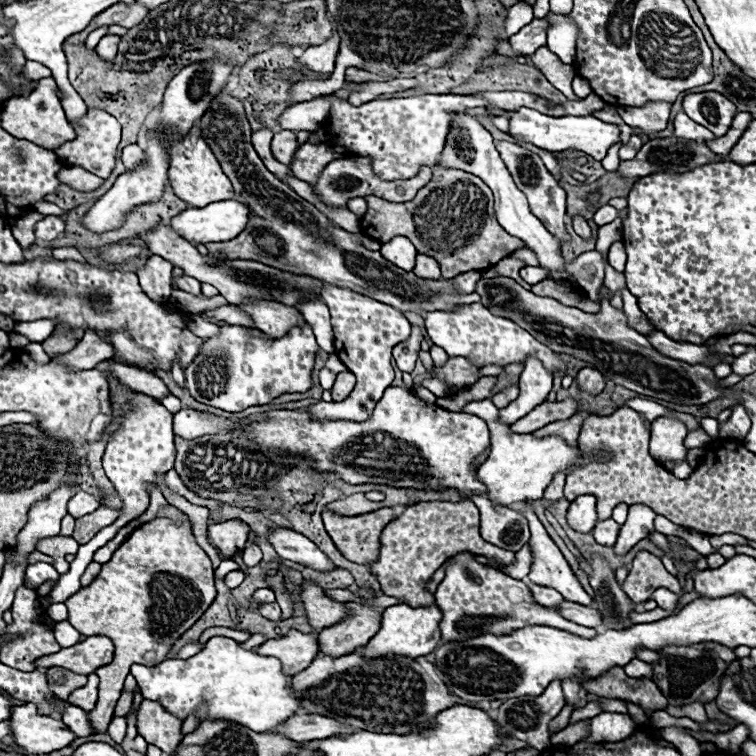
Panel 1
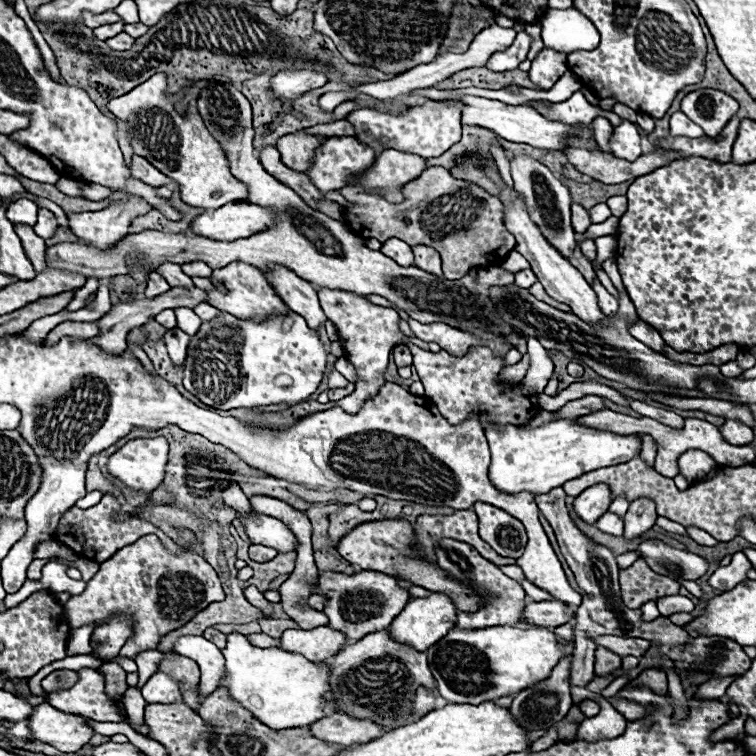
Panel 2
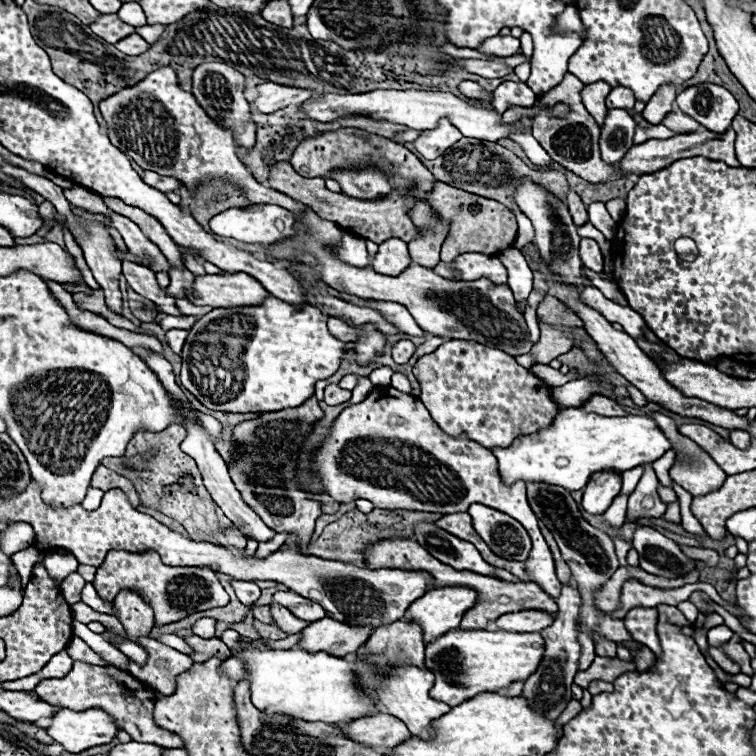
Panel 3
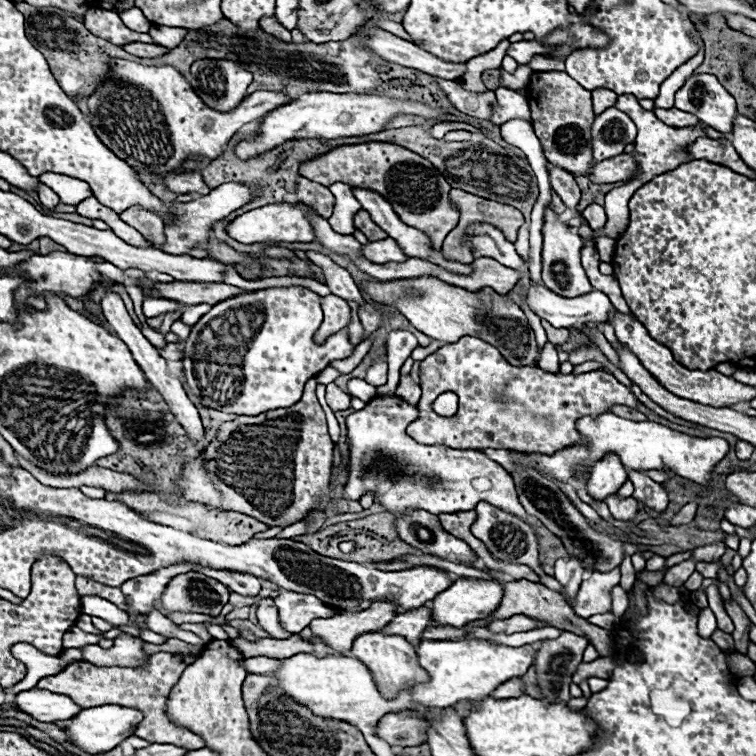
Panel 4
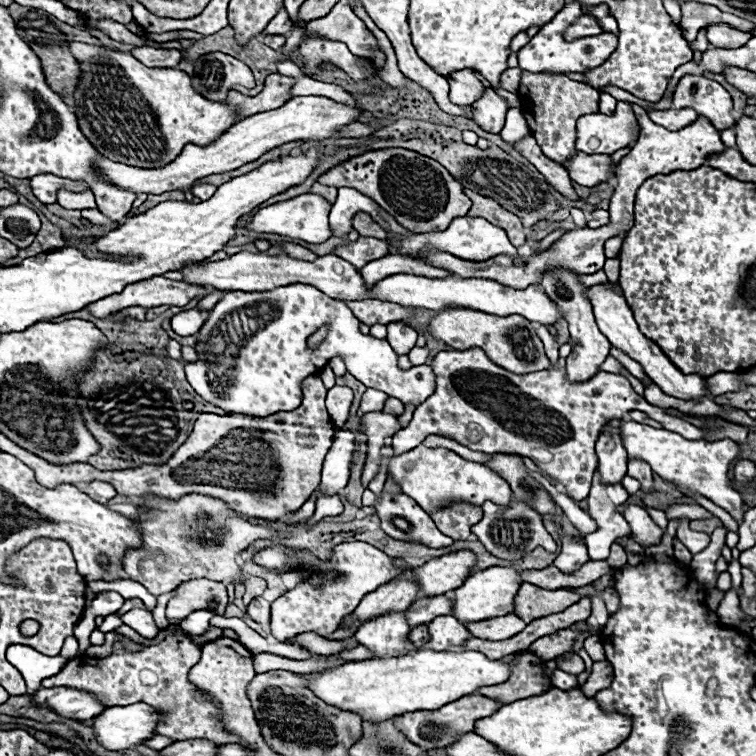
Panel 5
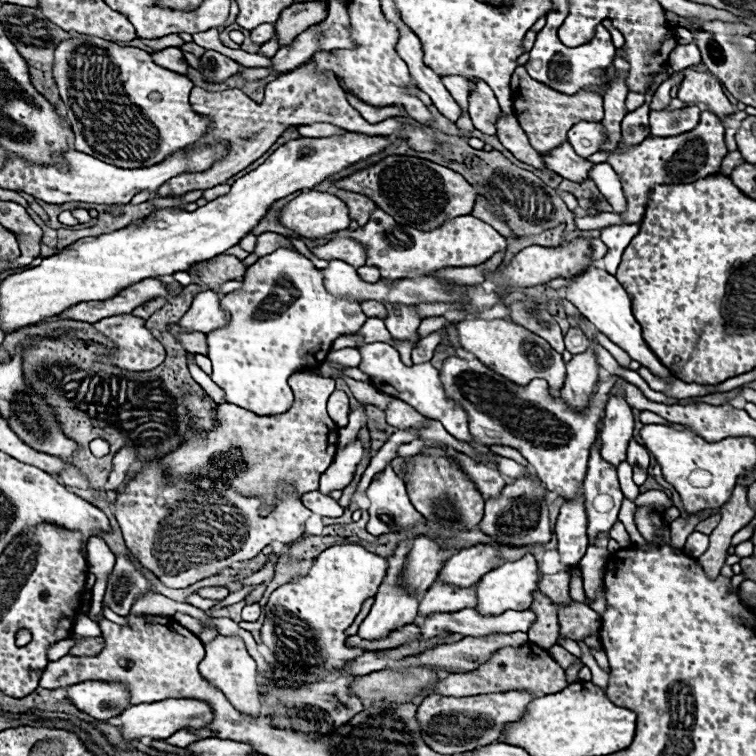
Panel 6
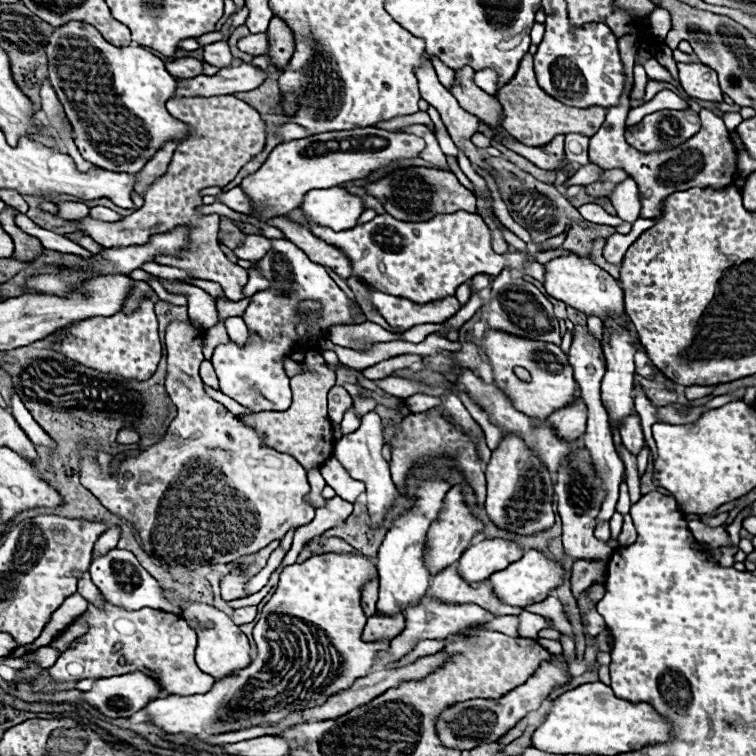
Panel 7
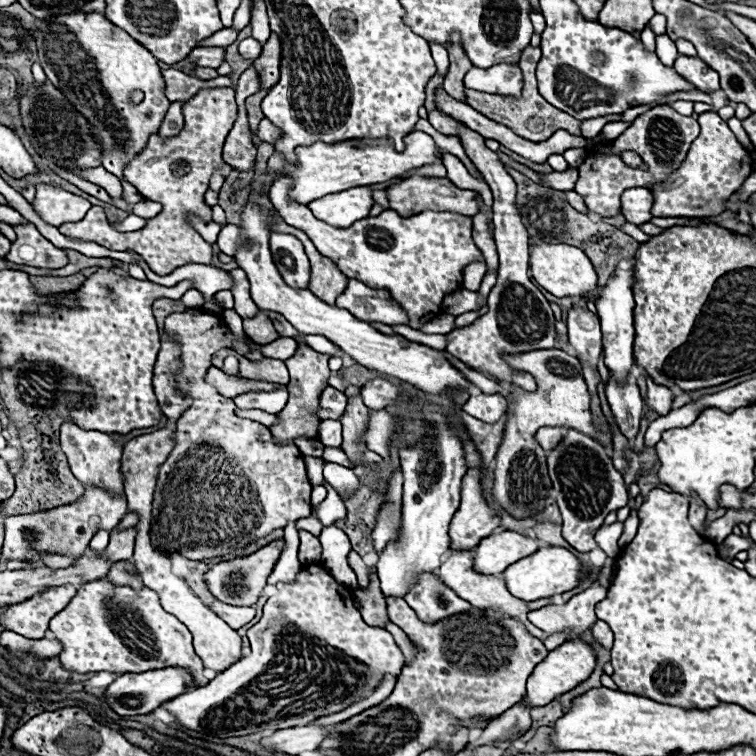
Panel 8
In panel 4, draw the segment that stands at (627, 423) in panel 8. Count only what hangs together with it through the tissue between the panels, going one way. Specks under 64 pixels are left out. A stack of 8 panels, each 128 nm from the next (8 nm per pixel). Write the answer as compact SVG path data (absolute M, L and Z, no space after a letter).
M628 472L628 474L630 474L630 480L634 484L634 494L632 494L634 500L646 504L648 508L652 508L656 512L666 510L666 506L668 506L668 494L662 488L662 484L650 480L648 476L644 476L640 472Z

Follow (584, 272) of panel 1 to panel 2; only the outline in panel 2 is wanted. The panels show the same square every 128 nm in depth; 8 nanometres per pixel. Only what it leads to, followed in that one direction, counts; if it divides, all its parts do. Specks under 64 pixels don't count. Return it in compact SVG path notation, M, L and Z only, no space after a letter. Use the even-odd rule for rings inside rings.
M608 235L601 236L594 241L596 241L597 250L596 262L601 267L605 260L614 257L618 246L617 239L612 235ZM596 277L591 287L597 295L601 311L607 316L615 316L619 308L618 300L602 286Z

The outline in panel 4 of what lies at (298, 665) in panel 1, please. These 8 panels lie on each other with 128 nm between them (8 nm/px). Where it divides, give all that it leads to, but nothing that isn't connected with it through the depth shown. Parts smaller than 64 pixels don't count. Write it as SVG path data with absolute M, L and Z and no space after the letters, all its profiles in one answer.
M376 602L372 604L372 608L364 612L356 612L356 614L342 612L330 618L312 620L310 630L322 644L334 648L340 654L346 654L352 650L352 644L358 636L366 632L382 630L384 624L392 620L392 616L396 616L396 610L392 608L392 604Z

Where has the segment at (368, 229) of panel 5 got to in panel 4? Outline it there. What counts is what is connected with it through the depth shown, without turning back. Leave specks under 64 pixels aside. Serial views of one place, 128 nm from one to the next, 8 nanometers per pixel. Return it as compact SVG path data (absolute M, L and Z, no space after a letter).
M358 210L358 212L354 214L354 226L356 226L356 230L364 232L364 234L368 236L368 240L372 240L372 242L384 240L384 238L388 236L382 228L378 228L378 226L372 222L372 218L370 218L370 214L368 214L366 210Z

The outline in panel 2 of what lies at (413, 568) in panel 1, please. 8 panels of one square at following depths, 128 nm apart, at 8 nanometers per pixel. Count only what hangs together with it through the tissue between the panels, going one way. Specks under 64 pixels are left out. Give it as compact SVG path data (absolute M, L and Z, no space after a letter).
M456 510L450 516L442 516L442 514L420 514L416 518L416 522L412 524L414 532L416 532L416 546L414 550L422 554L424 560L428 560L430 564L436 564L436 544L442 538L452 538L458 542L466 542L470 546L474 546L486 560L498 564L498 566L506 566L506 564L514 564L516 560L512 558L504 558L500 554L496 554L484 540L480 540L478 536L478 516L474 510Z

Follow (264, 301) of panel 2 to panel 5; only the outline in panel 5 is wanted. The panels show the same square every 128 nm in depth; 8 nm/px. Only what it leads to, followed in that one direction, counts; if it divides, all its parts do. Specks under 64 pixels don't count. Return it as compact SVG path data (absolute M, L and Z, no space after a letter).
M154 276L154 278L144 280L140 284L130 284L128 288L124 288L124 292L120 292L116 296L108 296L104 300L92 302L88 306L88 310L96 318L104 318L108 314L114 314L114 312L118 312L122 308L130 308L130 306L144 306L144 308L162 306L162 304L186 306L192 298L208 296L214 290L216 288L192 286L186 282L168 280L164 276Z

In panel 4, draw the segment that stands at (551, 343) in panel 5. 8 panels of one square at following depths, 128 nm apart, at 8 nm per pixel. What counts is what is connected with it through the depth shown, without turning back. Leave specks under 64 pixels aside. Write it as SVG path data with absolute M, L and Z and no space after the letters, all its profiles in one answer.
M546 344L542 354L540 354L540 362L538 362L538 368L546 370L546 372L552 372L556 374L560 370L560 362L558 362L558 350L552 346L552 344Z

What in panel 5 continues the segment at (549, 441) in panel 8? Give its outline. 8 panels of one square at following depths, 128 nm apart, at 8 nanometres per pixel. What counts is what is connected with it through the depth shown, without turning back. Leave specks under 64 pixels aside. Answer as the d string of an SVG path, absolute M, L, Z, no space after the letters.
M548 268L542 276L540 286L550 296L552 302L556 302L560 308L564 308L564 318L570 324L572 352L566 358L568 380L586 380L588 376L594 376L596 372L600 372L598 366L606 360L612 344L608 342L608 338L596 326L596 320L594 320L594 314L592 314L592 304L586 296L588 288L580 282L580 274L576 274L572 270L566 270L566 268Z

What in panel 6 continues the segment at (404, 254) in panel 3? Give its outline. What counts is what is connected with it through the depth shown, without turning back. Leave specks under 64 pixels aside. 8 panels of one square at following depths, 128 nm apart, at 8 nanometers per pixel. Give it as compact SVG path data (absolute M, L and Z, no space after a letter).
M334 238L326 246L312 248L312 252L324 260L348 260L354 268L366 264L366 246L352 238Z

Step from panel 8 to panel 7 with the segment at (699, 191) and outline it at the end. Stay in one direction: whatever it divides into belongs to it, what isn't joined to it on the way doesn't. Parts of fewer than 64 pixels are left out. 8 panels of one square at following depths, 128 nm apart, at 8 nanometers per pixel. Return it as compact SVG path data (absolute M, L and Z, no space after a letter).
M622 92L620 102L608 108L606 122L602 124L602 128L590 138L590 162L598 164L600 168L622 168L628 176L636 180L640 192L640 204L642 204L640 216L654 218L656 212L660 212L660 200L664 200L664 196L670 196L672 192L680 192L684 188L698 188L698 186L724 188L734 182L736 150L734 144L730 142L730 132L720 116L702 108L699 112L701 128L696 136L668 150L638 152L624 138L628 112L630 112L630 98L628 92Z

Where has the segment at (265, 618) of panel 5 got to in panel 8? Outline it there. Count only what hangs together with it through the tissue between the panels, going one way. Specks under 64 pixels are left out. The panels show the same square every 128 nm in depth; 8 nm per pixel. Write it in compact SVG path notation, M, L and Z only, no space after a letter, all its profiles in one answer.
M214 602L210 606L220 618L224 618L224 622L230 626L230 628L242 628L244 624L248 624L254 616L256 616L256 610L254 606L230 606L230 604L224 604L224 602Z

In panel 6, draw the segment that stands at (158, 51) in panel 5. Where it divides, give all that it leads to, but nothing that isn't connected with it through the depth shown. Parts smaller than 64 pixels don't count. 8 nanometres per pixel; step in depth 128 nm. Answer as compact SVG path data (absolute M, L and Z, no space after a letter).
M164 48L164 50L160 50L160 52L152 52L150 56L152 56L152 60L154 60L156 64L160 64L162 68L176 70L176 72L180 72L180 74L186 74L188 64L186 64L184 54L182 54L180 48Z

